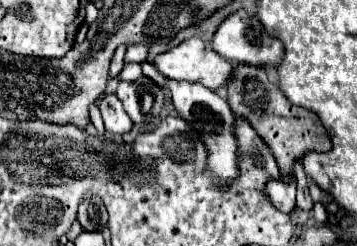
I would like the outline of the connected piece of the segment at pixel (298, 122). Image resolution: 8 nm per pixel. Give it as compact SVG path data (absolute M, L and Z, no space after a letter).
M238 64L234 66L234 76L226 82L226 100L236 116L242 116L250 122L250 126L258 132L258 136L270 146L274 152L274 158L280 166L280 172L286 172L286 176L292 174L292 164L296 158L302 158L308 150L330 150L330 138L326 136L326 130L320 122L320 118L302 106L294 106L282 92L268 80L266 74L260 72L256 66Z

